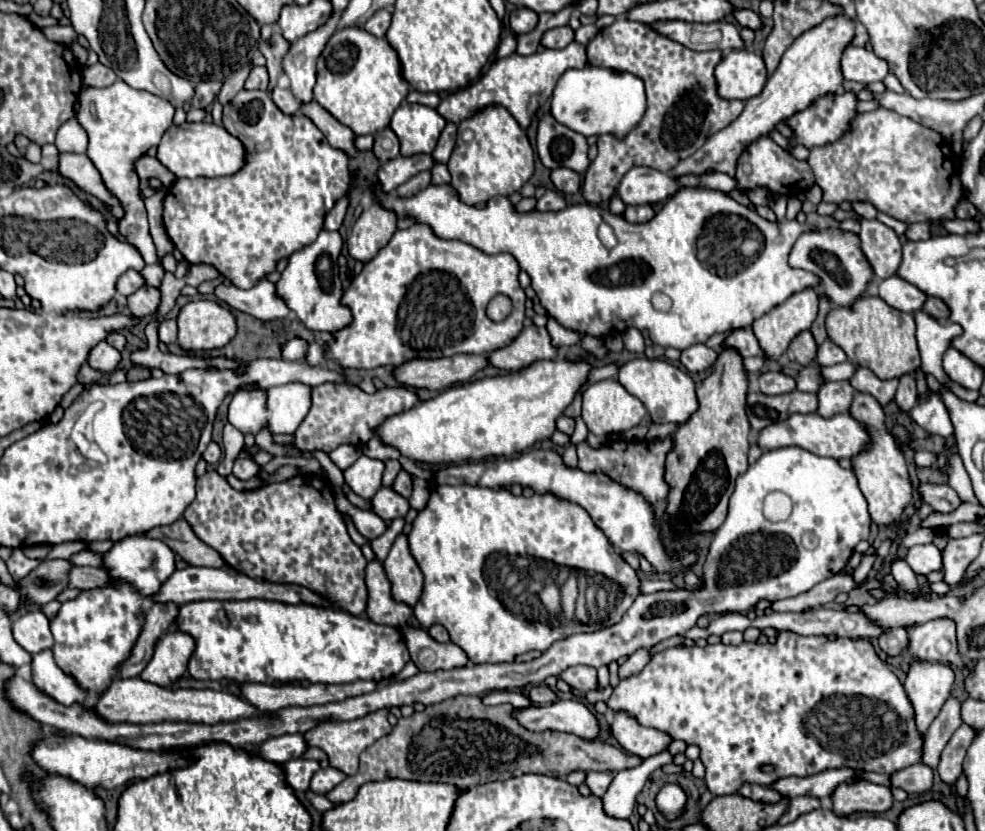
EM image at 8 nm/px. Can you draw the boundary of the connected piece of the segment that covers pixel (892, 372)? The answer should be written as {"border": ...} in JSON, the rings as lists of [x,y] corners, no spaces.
{"border":[[[865,296],[853,304],[853,308],[833,308],[827,316],[829,338],[843,348],[853,364],[865,366],[881,380],[901,378],[919,370],[921,356],[915,338],[915,316],[901,310],[893,310],[877,296]]]}

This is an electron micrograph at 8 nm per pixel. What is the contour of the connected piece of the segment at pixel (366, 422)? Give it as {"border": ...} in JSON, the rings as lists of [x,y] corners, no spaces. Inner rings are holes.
{"border":[[[325,382],[311,388],[311,410],[295,432],[295,446],[299,450],[321,450],[331,452],[341,444],[363,448],[375,434],[375,428],[389,416],[411,410],[417,404],[417,394],[403,386],[383,388],[375,394],[365,394],[351,382]]]}

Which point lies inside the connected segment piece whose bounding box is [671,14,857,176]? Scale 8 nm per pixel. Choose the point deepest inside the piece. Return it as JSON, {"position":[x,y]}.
{"position":[811,68]}

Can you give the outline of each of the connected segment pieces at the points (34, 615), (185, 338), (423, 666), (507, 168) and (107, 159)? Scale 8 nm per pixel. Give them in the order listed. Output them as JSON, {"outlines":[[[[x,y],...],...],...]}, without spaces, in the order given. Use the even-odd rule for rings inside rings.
{"outlines":[[[[29,610],[23,616],[19,616],[13,622],[13,638],[29,654],[37,654],[41,650],[53,648],[55,644],[49,628],[49,620],[41,610]]],[[[211,300],[185,304],[177,316],[177,324],[179,346],[183,350],[223,348],[237,332],[231,310]]],[[[405,624],[405,626],[401,626],[401,634],[403,634],[403,640],[411,654],[411,660],[415,662],[419,672],[451,670],[451,668],[469,664],[467,654],[459,646],[455,646],[451,642],[441,644],[441,642],[429,638],[429,634],[423,628]]],[[[485,106],[483,110],[475,112],[471,118],[465,118],[457,126],[457,146],[455,146],[447,166],[451,172],[451,184],[459,192],[459,198],[467,204],[483,206],[489,198],[493,198],[497,194],[509,196],[509,194],[517,192],[531,178],[533,160],[535,160],[535,156],[533,156],[531,142],[529,142],[527,134],[523,132],[523,128],[519,126],[519,122],[509,114],[509,110],[503,106]]],[[[121,80],[107,88],[85,88],[81,92],[81,110],[77,120],[89,134],[87,156],[101,172],[107,190],[121,202],[125,210],[125,216],[119,220],[119,234],[127,244],[137,248],[145,264],[155,264],[157,252],[149,234],[147,210],[139,194],[139,178],[133,170],[133,160],[145,154],[151,146],[157,146],[163,132],[173,124],[173,114],[175,106],[169,100],[149,94],[147,90],[135,90]]]]}

